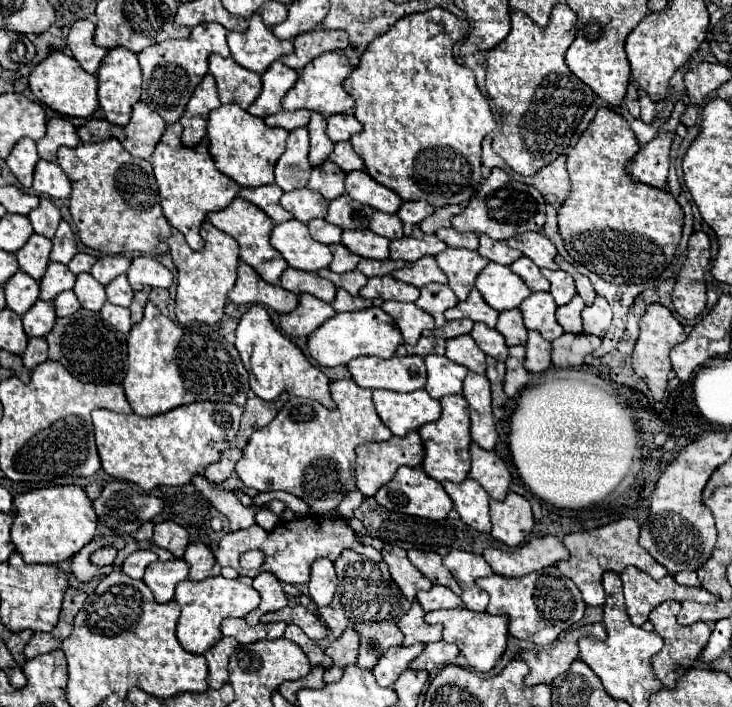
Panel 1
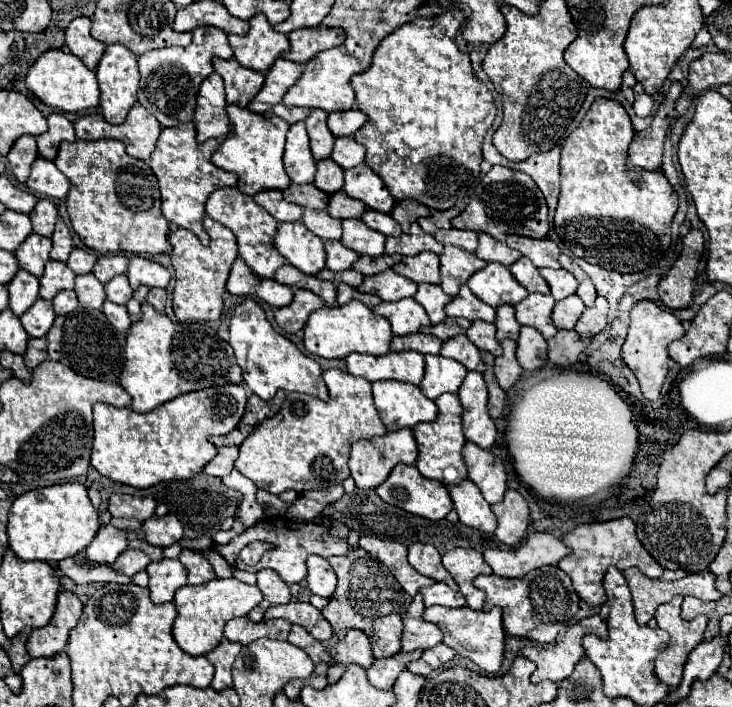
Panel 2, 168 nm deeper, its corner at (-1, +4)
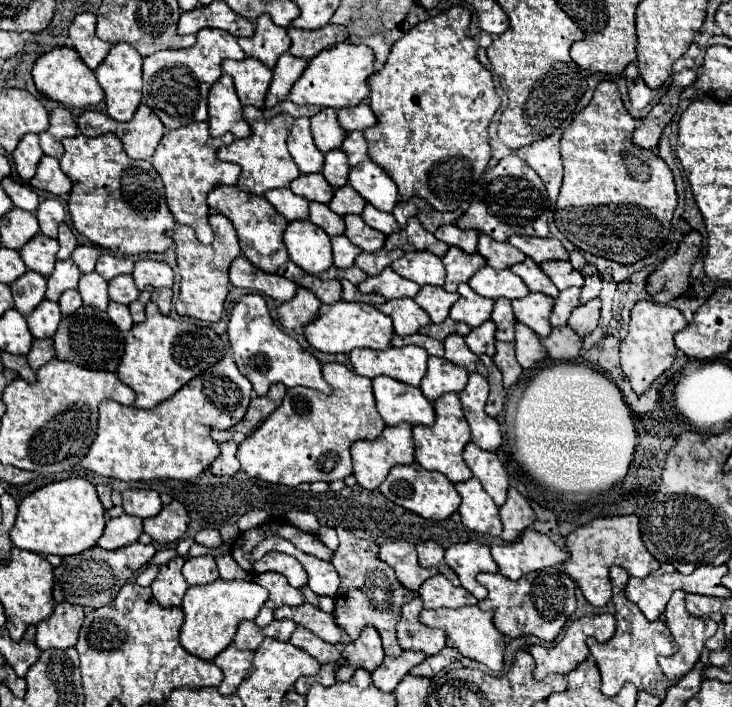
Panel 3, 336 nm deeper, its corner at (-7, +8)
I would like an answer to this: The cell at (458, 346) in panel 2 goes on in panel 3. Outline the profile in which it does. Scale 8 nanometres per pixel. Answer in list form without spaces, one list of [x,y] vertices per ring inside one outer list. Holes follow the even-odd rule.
[[[452,334],[444,340],[444,350],[446,350],[446,360],[450,360],[456,366],[466,368],[468,372],[476,372],[476,364],[478,364],[478,356],[470,352],[470,348],[464,344],[464,338],[458,334]]]

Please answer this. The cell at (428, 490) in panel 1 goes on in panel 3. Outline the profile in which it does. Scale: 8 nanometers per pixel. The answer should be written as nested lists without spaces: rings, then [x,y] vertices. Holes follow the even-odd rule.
[[[416,462],[410,466],[394,466],[390,470],[388,478],[380,484],[380,492],[394,504],[398,504],[422,518],[428,518],[428,520],[446,520],[460,506],[460,494],[456,492],[454,484],[444,474],[424,470]]]

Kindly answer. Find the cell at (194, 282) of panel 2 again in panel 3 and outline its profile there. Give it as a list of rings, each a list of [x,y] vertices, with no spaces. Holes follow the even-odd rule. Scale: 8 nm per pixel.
[[[210,214],[210,226],[214,230],[214,242],[204,246],[198,242],[192,228],[176,224],[172,230],[172,240],[176,242],[176,258],[180,268],[180,296],[176,300],[176,312],[186,318],[196,318],[204,322],[218,322],[224,310],[224,300],[228,294],[228,268],[234,258],[240,256],[238,236],[228,218],[222,214]]]

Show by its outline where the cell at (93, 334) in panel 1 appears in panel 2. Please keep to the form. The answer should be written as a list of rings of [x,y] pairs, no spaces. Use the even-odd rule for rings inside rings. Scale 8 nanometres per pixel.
[[[76,308],[70,314],[56,316],[46,338],[48,338],[50,360],[62,362],[86,378],[104,380],[104,382],[118,382],[120,380],[120,372],[126,362],[124,360],[126,336],[122,332],[114,330],[100,310]]]

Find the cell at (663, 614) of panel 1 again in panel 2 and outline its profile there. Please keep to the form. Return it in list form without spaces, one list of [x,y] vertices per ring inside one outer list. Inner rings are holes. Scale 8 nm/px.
[[[674,596],[670,602],[656,608],[658,628],[670,634],[670,642],[666,650],[656,656],[656,676],[662,678],[668,686],[678,688],[682,680],[682,670],[688,660],[688,654],[704,640],[704,628],[708,618],[698,616],[694,620],[684,620],[680,616],[683,596]]]

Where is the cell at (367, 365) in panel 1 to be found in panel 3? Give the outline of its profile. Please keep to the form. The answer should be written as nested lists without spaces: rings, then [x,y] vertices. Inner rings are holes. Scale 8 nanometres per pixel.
[[[404,346],[404,348],[386,348],[386,350],[370,350],[358,348],[350,352],[350,362],[356,374],[366,378],[390,376],[410,386],[418,386],[426,374],[428,354],[424,348]]]

